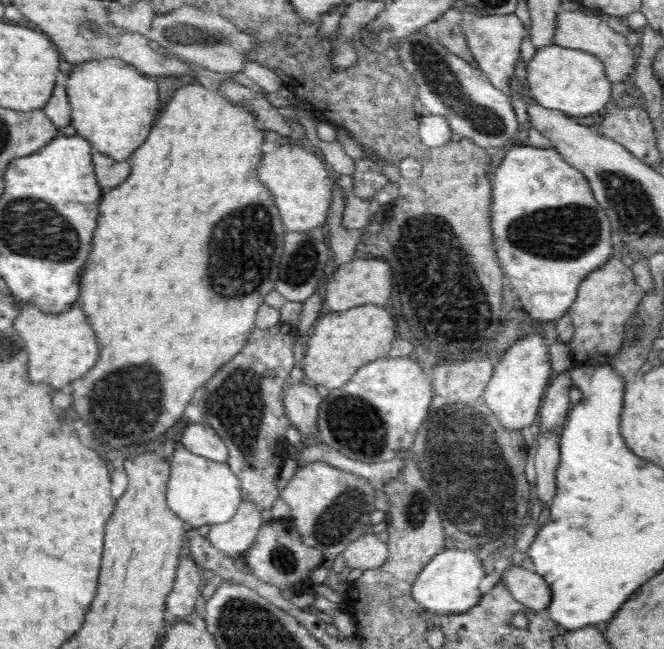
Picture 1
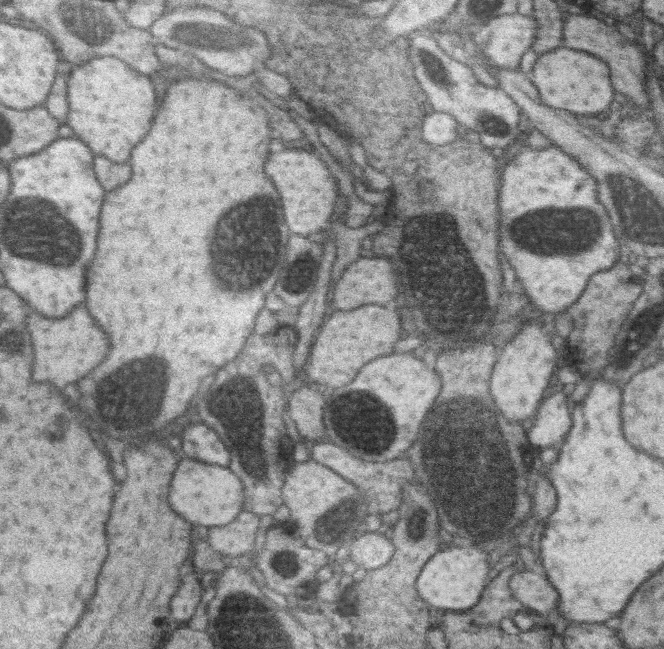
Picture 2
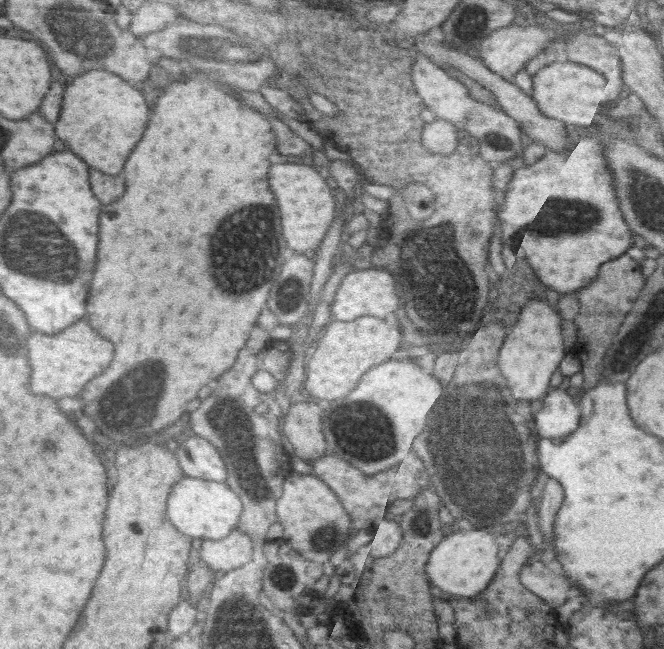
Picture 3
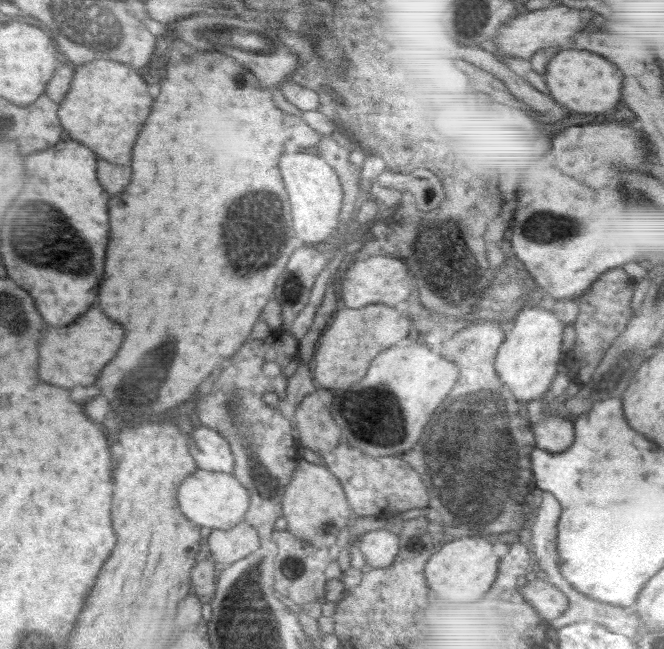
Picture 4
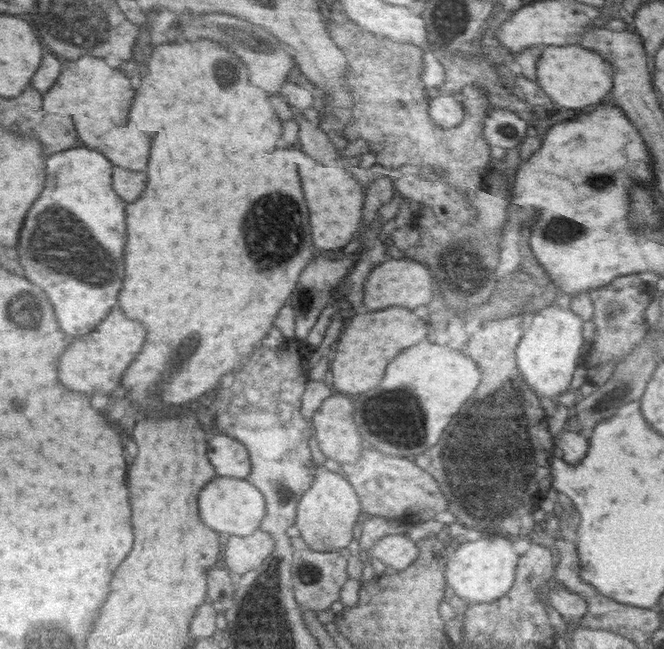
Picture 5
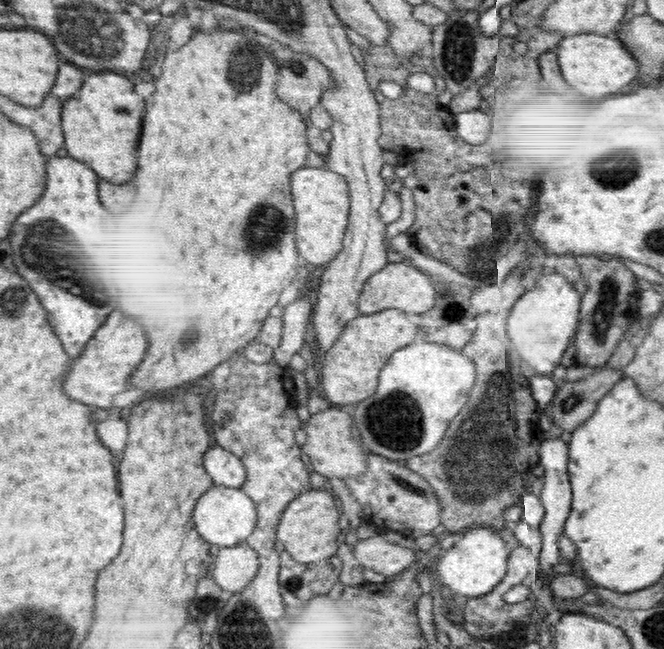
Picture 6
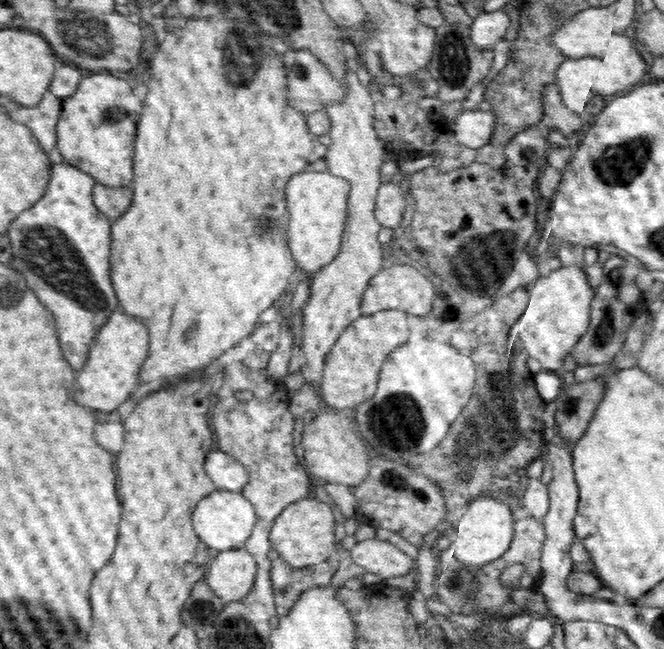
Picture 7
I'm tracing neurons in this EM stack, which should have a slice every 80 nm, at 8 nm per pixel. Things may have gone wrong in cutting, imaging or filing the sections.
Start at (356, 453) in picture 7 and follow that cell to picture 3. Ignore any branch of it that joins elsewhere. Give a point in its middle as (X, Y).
(303, 427)

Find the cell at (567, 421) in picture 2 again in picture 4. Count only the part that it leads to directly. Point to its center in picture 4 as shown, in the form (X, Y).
(556, 434)

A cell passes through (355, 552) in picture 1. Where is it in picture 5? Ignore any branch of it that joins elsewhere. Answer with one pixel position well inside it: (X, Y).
(395, 551)

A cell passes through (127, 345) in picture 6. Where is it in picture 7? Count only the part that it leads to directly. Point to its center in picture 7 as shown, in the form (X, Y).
(110, 377)

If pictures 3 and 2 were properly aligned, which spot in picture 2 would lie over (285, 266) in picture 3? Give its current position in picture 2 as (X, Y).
(291, 254)

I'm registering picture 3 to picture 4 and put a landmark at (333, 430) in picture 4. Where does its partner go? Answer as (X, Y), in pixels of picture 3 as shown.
(327, 442)

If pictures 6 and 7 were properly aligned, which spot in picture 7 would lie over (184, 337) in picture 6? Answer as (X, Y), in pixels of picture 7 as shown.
(179, 339)

